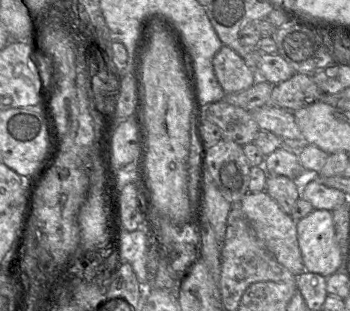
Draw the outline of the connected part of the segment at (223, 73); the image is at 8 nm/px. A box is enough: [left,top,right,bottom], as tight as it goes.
[213,45,257,94]

